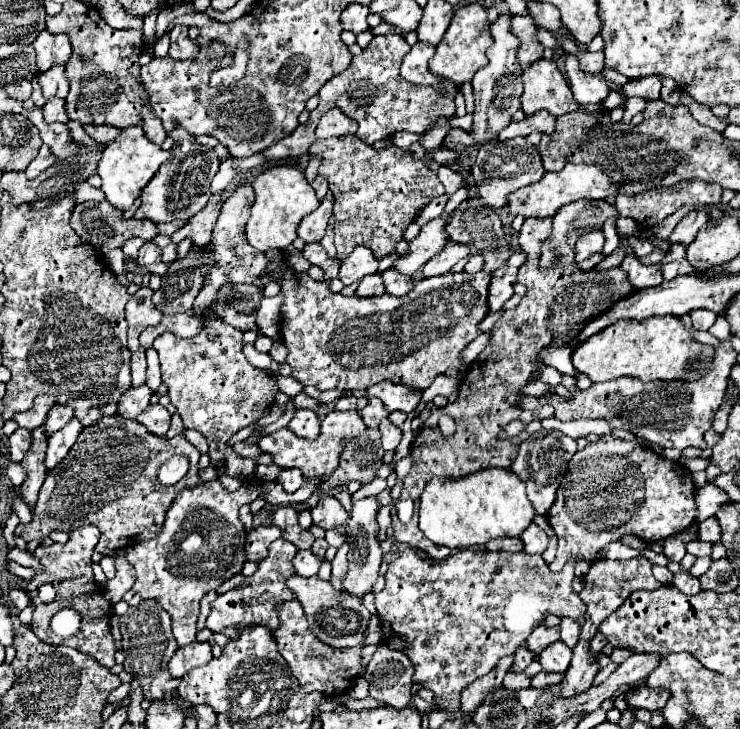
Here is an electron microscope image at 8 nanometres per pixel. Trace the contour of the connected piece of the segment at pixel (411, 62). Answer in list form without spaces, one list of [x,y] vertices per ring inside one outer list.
[[[417,42],[401,64],[401,78],[405,78],[407,82],[413,82],[413,84],[437,86],[437,90],[441,90],[443,88],[441,78],[431,74],[427,68],[429,60],[433,58],[433,52],[435,52],[435,48],[431,44]]]

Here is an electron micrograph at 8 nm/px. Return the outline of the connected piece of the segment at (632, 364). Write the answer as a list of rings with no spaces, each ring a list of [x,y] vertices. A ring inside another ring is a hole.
[[[655,316],[649,320],[617,320],[599,334],[587,338],[573,350],[573,366],[591,378],[605,382],[621,376],[637,380],[697,380],[709,372],[715,348],[697,342],[677,316]]]

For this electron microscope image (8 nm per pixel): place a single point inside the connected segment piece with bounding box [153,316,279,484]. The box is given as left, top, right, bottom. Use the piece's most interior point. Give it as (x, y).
(216, 391)

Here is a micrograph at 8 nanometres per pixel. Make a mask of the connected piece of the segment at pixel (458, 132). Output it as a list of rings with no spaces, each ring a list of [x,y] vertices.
[[[456,128],[450,130],[450,132],[444,138],[441,147],[447,150],[453,150],[459,144],[469,147],[474,145],[474,140],[468,132],[464,131],[463,129]]]

